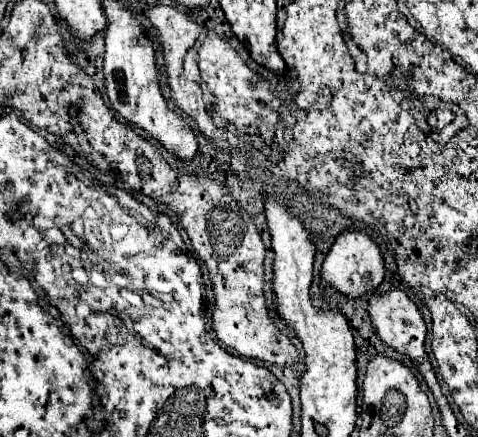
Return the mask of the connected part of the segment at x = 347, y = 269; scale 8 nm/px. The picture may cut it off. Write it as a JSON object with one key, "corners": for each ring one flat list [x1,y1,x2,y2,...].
{"corners":[[343,232,335,244,331,246,323,268,321,268,321,288,333,288,343,296,359,298,371,290,375,290,383,282,383,256,377,244,365,232]]}

